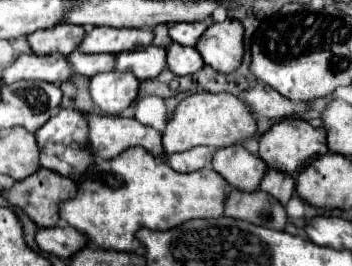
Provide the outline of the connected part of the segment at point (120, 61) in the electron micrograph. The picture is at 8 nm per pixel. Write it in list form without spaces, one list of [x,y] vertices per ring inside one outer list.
[[[147,46],[145,50],[117,54],[117,70],[129,70],[139,80],[157,78],[167,68],[167,52],[161,46]]]

